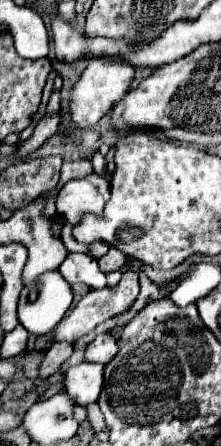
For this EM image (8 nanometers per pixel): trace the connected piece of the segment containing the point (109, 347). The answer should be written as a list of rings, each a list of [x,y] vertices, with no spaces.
[[[101,333],[85,347],[85,361],[105,365],[107,361],[111,361],[111,357],[115,357],[115,353],[117,353],[115,337],[109,333]]]

